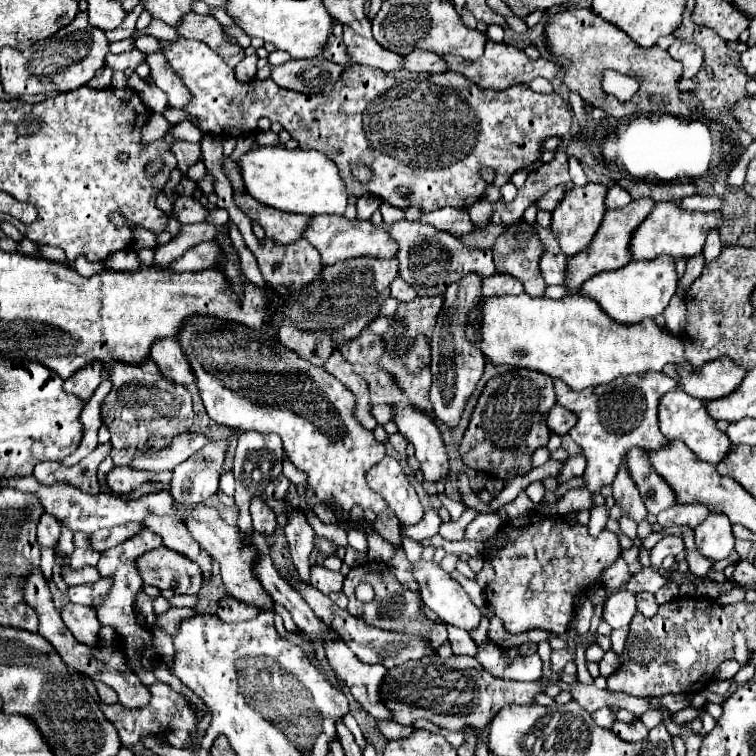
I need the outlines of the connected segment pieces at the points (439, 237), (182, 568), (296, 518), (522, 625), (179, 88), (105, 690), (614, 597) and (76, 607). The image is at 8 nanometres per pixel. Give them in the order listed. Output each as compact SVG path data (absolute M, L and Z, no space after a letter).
M401 220L395 226L391 226L391 236L397 240L399 244L399 274L405 282L409 282L411 286L417 288L419 296L435 296L435 294L443 294L445 288L451 282L461 280L467 272L477 270L477 272L485 272L485 276L495 274L495 266L493 266L493 256L491 250L475 250L475 248L467 248L459 242L457 236L447 234L447 232L439 232L433 226L425 226L419 222L409 222L409 220Z
M163 546L141 556L137 560L137 566L139 566L139 574L145 584L157 586L159 590L169 588L175 594L197 594L201 588L201 582L203 582L203 576L195 562L191 562L191 560L187 560L187 556L179 556L179 552L171 552L171 548L163 548Z
M293 510L289 514L289 524L285 526L285 536L291 548L291 562L301 576L303 582L309 582L311 572L311 550L313 550L313 538L315 532L307 524L305 516L299 510Z
M537 512L515 518L507 524L505 530L509 534L509 542L493 558L495 580L485 588L487 602L495 608L495 616L503 620L505 628L511 634L519 634L533 628L545 628L549 632L563 634L573 616L573 598L577 594L589 592L591 586L598 585L601 572L619 558L621 546L617 534L603 530L599 538L593 538L587 532L587 526L569 524L565 518L543 516Z
M157 52L157 54L147 54L145 62L151 66L153 84L167 94L169 106L183 110L191 102L191 94L187 92L187 86L183 84L183 80L179 80L179 76L175 76L175 72L167 68L167 58Z
M95 682L95 686L97 686L97 692L99 692L99 696L101 696L101 700L105 702L105 704L117 704L117 694L113 692L113 688L109 688L109 686L105 686L105 684L99 684L99 682Z
M621 590L617 594L611 594L609 600L605 602L603 620L611 628L625 628L625 626L629 626L635 612L637 612L635 594L629 590Z
M67 602L61 610L61 618L79 642L91 648L99 646L101 626L99 626L99 618L95 616L93 606L81 606L81 604Z

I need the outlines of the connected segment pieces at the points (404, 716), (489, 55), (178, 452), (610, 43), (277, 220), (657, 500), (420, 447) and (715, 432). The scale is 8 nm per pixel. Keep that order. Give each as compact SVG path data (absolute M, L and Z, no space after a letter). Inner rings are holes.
M567 640L567 648L553 650L551 666L553 674L549 678L539 678L535 682L511 682L491 676L477 660L471 656L451 656L439 658L437 654L425 656L421 660L409 660L397 668L391 668L383 680L381 692L387 708L393 712L395 722L413 724L415 720L429 720L449 732L463 728L485 728L491 716L499 712L505 704L533 704L537 694L543 694L547 686L559 684L563 674L563 664L575 658L575 642Z
M487 40L485 44L485 54L479 58L479 60L463 60L461 56L443 56L449 64L449 70L453 72L459 72L467 78L471 78L477 86L481 88L491 88L491 90L505 90L507 86L511 84L529 84L531 80L535 80L537 76L541 78L547 78L547 80L553 80L557 76L557 72L561 70L559 64L551 62L551 60L545 60L545 58L539 58L539 60L531 60L523 48L517 48L513 44L505 44L505 42L493 42L493 40Z
M197 432L179 434L179 436L173 438L169 448L161 450L159 454L155 454L155 456L137 456L131 462L131 468L155 470L155 472L171 470L171 468L175 468L175 464L181 464L183 460L187 460L187 456L193 456L207 442L209 442L209 438L205 434L197 434Z
M571 8L551 16L545 34L551 50L571 60L571 66L565 72L565 86L571 92L577 92L587 104L597 108L603 108L607 104L601 80L603 72L611 68L639 82L639 92L633 96L633 100L613 110L613 116L617 114L623 118L635 114L689 116L689 108L681 102L681 92L677 88L677 82L681 80L683 74L683 66L677 60L673 60L667 50L659 46L639 48L629 36L625 36L623 30L617 30L613 24L601 20L601 16L595 16L593 10L587 8Z
M235 192L235 204L253 220L257 220L267 238L279 242L279 244L291 244L295 240L303 238L303 228L307 228L311 216L299 216L299 214L287 214L269 206L263 206L261 202L253 200L251 196Z
M631 448L631 452L627 454L627 466L649 514L657 516L665 508L675 506L675 496L671 496L671 488L667 488L655 468L647 464L647 452L643 448Z
M393 404L393 410L395 410L393 420L399 432L415 446L415 458L421 464L423 480L431 484L445 482L451 472L451 464L437 426L427 416L413 408Z
M675 388L675 390L667 392L665 396L661 396L659 428L661 428L665 438L685 442L691 448L691 452L695 452L701 460L713 462L713 464L719 464L719 460L723 460L723 456L727 456L727 452L733 446L727 440L727 434L717 428L717 422L711 420L711 416L707 416L707 410L705 410L703 402L699 398L689 396L681 388Z

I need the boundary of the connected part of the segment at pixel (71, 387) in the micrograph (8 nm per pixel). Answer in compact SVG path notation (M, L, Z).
M95 360L91 364L87 364L85 368L81 368L79 372L75 372L75 376L67 378L63 388L71 394L75 394L81 400L89 400L95 392L95 388L101 384L101 372L103 372L103 362Z

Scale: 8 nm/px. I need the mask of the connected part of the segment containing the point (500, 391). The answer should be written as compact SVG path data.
M527 368L493 376L485 384L463 434L459 446L463 462L473 470L481 470L501 480L525 476L533 468L533 452L549 442L551 430L547 428L547 414L555 402L557 396L551 376L543 376L541 372L531 372Z

